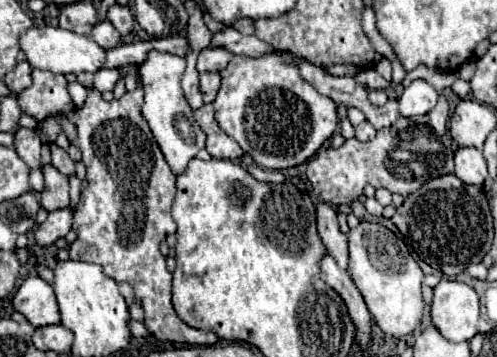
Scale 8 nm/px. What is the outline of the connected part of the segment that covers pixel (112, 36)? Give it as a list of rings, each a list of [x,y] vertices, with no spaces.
[[[104,21],[102,25],[96,25],[94,31],[92,31],[92,39],[104,49],[112,49],[112,47],[120,45],[120,35],[110,21]]]

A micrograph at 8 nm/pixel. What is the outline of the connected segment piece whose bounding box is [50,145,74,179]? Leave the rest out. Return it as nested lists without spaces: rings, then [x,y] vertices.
[[[52,145],[50,151],[52,151],[52,165],[54,165],[62,175],[66,175],[66,177],[70,179],[70,177],[74,175],[74,161],[68,157],[68,153],[66,153],[64,149],[60,149],[60,147],[56,147],[56,145]]]

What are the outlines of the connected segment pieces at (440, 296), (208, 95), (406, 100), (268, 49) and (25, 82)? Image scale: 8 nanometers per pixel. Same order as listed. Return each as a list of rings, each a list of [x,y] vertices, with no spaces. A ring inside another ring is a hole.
[[[442,279],[434,287],[432,323],[448,341],[470,341],[478,333],[480,299],[478,293],[462,283]]]
[[[200,73],[200,89],[204,93],[204,103],[212,103],[220,89],[220,73]]]
[[[412,81],[402,97],[400,97],[400,113],[404,117],[416,117],[416,115],[426,115],[428,111],[434,109],[438,101],[438,93],[436,89],[426,83],[426,81]]]
[[[226,27],[224,31],[216,33],[212,37],[212,47],[226,47],[234,55],[246,55],[246,57],[262,57],[268,53],[280,53],[276,47],[268,45],[266,41],[258,39],[256,35],[242,35],[234,27]]]
[[[22,61],[22,63],[16,65],[14,71],[10,71],[10,75],[4,77],[4,83],[8,85],[8,89],[10,89],[12,93],[20,93],[20,91],[24,91],[26,87],[32,85],[30,73],[32,73],[30,63],[28,63],[28,61]]]

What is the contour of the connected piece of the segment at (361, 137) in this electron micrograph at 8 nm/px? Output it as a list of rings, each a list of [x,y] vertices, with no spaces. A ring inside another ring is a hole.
[[[362,121],[356,127],[356,139],[358,141],[370,141],[370,139],[374,139],[374,135],[376,135],[376,131],[374,131],[374,127],[368,121]]]

